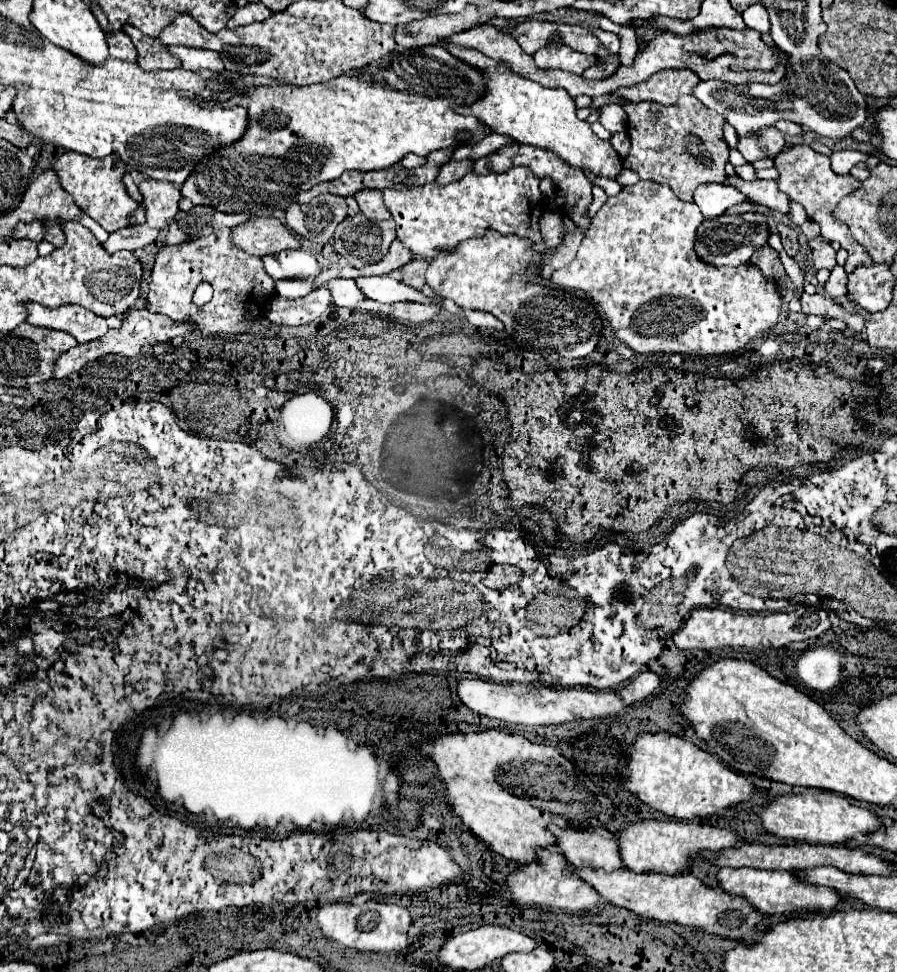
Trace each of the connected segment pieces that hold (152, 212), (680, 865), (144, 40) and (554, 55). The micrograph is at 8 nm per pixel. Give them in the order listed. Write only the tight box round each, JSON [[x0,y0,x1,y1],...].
[[138,179,180,229],[618,821,742,873],[122,25,180,71],[534,45,598,75]]

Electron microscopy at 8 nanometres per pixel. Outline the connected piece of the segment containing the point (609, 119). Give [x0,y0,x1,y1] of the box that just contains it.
[600,107,626,133]

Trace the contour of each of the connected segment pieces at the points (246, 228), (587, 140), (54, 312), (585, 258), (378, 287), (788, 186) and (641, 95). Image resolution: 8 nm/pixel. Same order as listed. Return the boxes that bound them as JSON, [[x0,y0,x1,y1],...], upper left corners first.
[[232,217,298,257],[440,43,622,179],[28,302,108,343],[550,181,782,355],[356,275,438,303],[774,145,872,275],[612,69,698,105]]

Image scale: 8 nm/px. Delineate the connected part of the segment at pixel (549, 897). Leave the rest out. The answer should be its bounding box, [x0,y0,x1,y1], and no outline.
[504,849,600,911]

